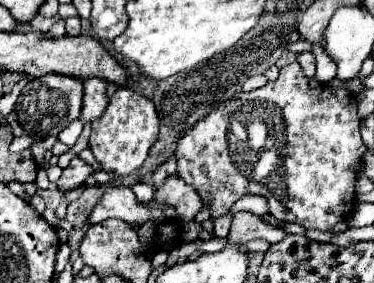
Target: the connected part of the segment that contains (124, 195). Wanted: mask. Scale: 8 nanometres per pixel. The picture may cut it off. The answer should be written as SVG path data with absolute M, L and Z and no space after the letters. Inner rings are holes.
M118 185L118 187L106 189L106 195L102 195L102 199L96 203L90 219L92 219L92 225L96 225L110 217L142 225L147 221L163 219L164 213L160 206L149 208L140 205L140 201L136 201L134 193L128 187Z

